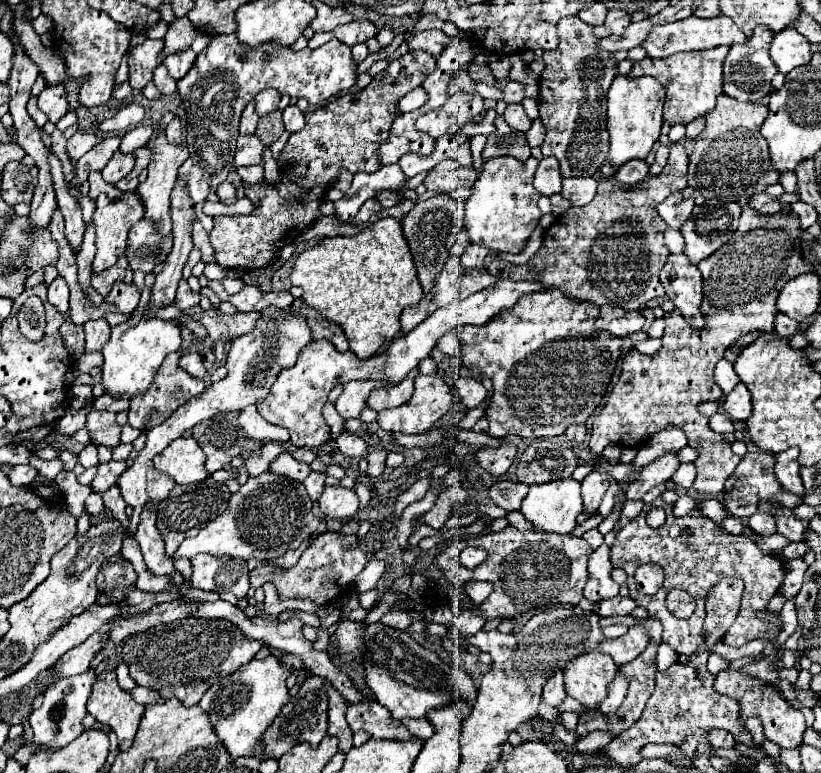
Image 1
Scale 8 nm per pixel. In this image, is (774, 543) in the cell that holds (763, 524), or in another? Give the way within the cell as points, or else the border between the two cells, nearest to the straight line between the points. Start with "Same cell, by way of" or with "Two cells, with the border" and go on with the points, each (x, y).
Two cells, with the border (747, 525), (751, 527), (751, 529), (753, 529), (755, 533), (758, 533), (763, 537), (768, 537), (777, 533)

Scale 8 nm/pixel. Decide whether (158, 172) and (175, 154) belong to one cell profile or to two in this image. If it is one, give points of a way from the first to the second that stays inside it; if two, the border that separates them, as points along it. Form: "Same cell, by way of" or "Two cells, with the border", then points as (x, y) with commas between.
Same cell, by way of (164, 162)

